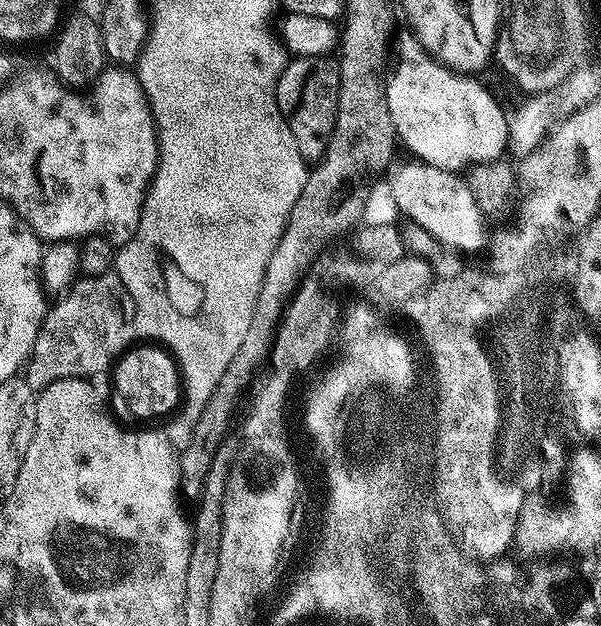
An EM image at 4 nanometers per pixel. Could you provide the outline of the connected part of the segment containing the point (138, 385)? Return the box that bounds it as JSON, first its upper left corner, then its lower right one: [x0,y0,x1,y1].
[111,343,183,423]

